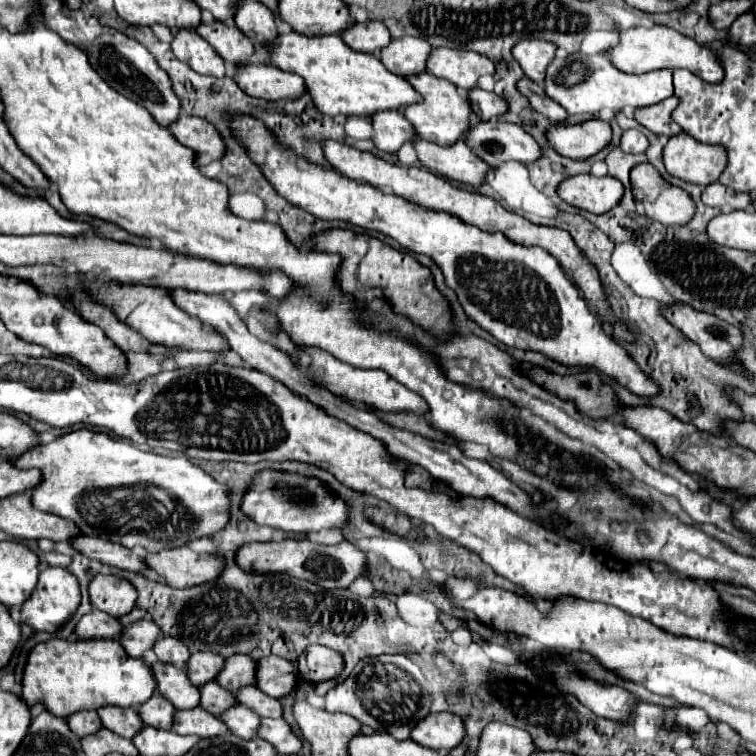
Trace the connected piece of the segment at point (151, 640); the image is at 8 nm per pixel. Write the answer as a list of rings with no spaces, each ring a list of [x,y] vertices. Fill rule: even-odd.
[[[141,619],[131,627],[123,629],[121,645],[131,657],[143,657],[143,653],[155,645],[159,635],[161,629],[155,625],[153,619]]]

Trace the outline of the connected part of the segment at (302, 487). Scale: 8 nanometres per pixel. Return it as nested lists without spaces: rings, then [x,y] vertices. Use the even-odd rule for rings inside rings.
[[[263,471],[253,481],[253,487],[243,497],[243,513],[259,525],[293,531],[315,533],[321,529],[341,529],[347,523],[347,505],[327,493],[325,485],[317,479],[305,479],[299,475]]]

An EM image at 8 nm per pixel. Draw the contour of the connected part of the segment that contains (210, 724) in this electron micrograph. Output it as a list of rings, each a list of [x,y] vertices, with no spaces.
[[[195,707],[195,709],[185,709],[185,711],[175,711],[173,731],[179,735],[197,735],[201,739],[207,739],[207,737],[223,735],[229,729],[215,715],[203,711],[201,707]]]

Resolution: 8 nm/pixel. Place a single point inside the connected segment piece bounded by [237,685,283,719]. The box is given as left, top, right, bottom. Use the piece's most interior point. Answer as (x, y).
(251, 697)

